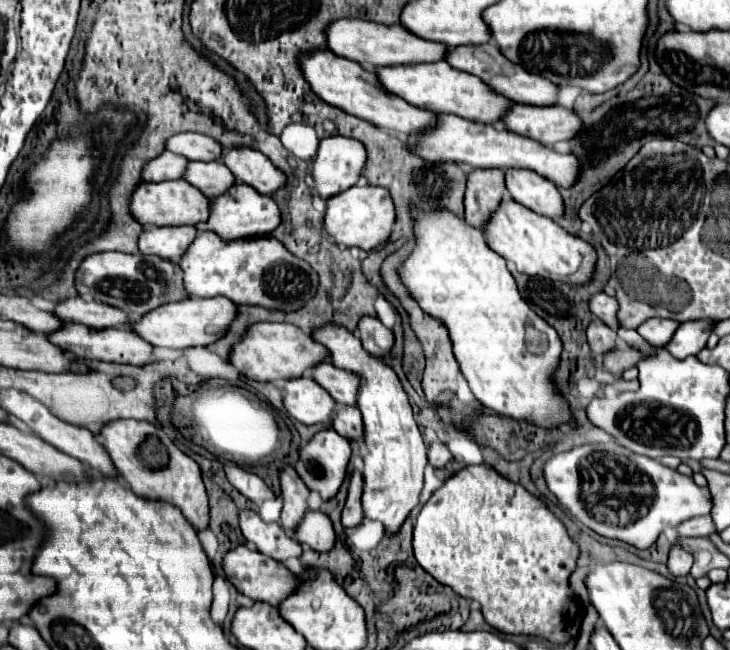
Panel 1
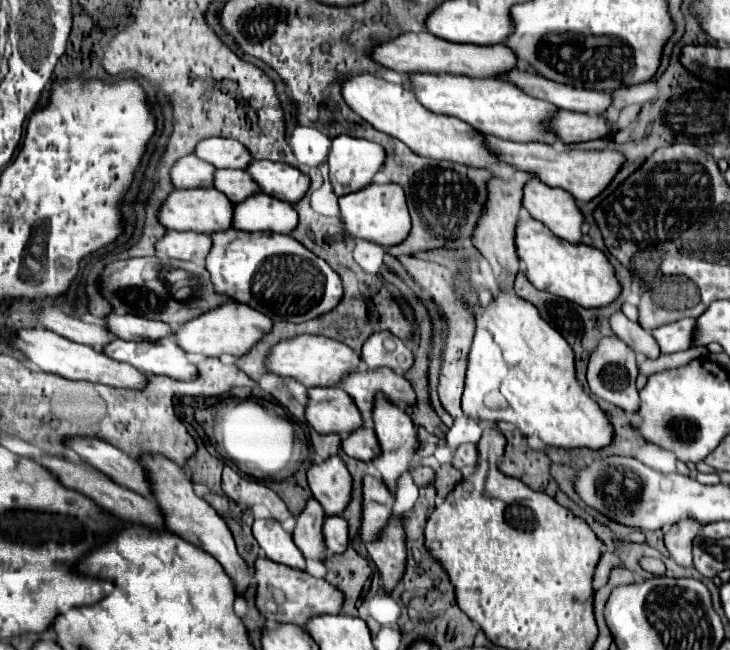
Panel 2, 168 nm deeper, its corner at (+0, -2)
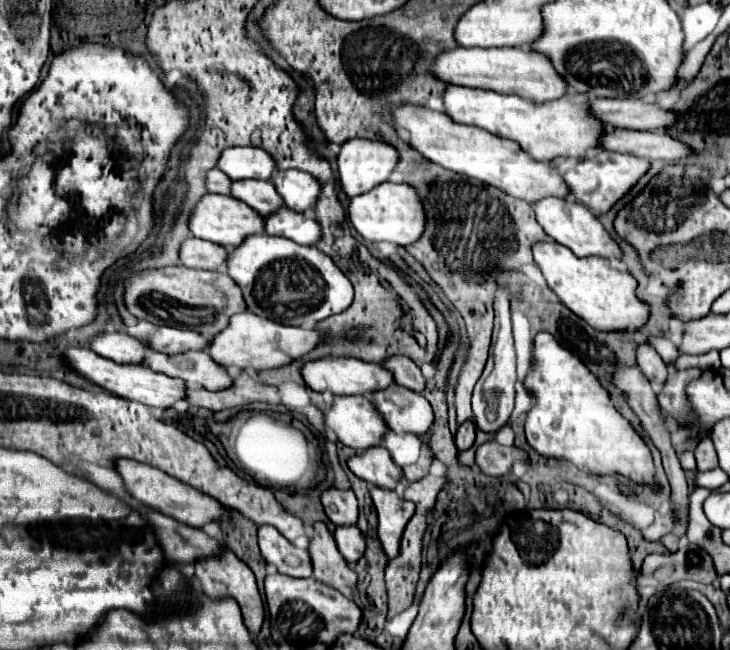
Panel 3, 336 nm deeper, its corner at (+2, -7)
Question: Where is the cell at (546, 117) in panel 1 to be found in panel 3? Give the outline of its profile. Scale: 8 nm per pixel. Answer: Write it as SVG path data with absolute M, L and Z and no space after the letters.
M604 127L600 135L600 149L618 151L642 159L662 159L674 163L692 153L692 149L662 131L628 131L618 127Z

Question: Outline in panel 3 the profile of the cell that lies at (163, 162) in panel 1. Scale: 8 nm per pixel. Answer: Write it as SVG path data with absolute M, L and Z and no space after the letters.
M214 167L206 173L206 189L208 189L208 193L230 195L230 177Z

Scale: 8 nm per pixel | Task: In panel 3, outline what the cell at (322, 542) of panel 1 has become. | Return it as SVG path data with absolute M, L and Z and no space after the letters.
M356 525L336 527L334 539L336 539L336 545L338 545L342 557L346 559L346 563L350 567L354 567L354 563L364 555L364 549L366 549L366 541L364 541L360 529Z

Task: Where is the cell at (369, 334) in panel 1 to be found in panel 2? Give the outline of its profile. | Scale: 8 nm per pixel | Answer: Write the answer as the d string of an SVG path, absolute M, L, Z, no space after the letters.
M376 332L376 336L370 336L362 346L360 358L368 368L386 366L394 372L410 370L414 364L414 354L390 332Z

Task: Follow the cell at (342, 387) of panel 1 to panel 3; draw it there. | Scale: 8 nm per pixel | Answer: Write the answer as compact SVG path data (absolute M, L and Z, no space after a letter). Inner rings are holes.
M392 385L390 389L374 393L370 399L384 423L394 433L424 433L434 421L434 413L430 403L424 399L422 393L414 393L402 385ZM398 395L398 401L392 401L392 397Z

